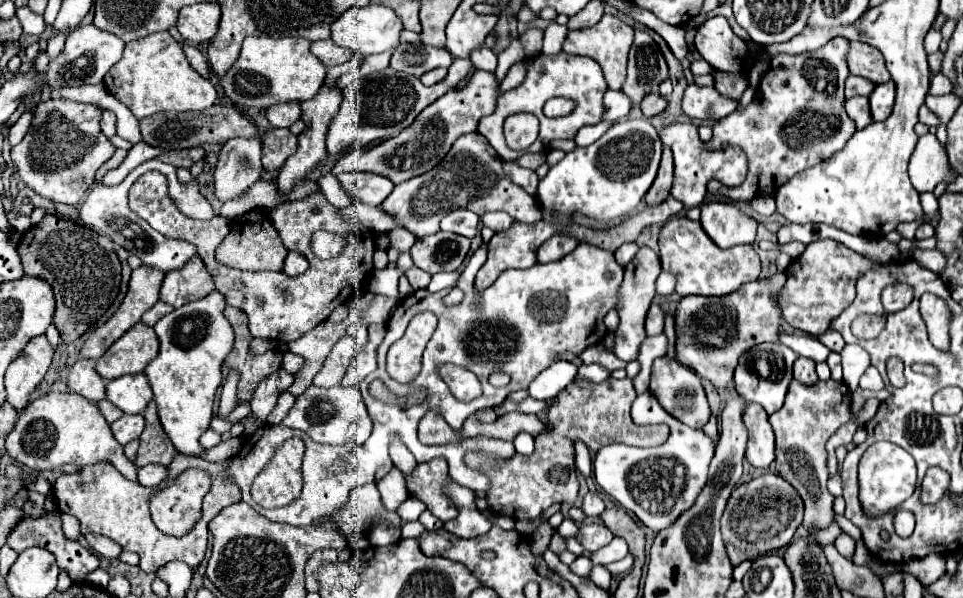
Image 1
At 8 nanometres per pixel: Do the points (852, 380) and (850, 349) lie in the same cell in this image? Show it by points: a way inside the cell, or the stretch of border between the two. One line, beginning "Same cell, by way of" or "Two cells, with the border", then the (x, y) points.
Same cell, by way of (857, 365)

